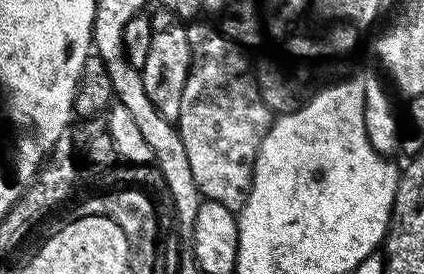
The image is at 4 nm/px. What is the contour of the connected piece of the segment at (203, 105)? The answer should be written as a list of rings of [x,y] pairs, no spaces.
[[[194,20],[186,27],[188,32],[188,44],[190,45],[190,67],[188,68],[188,80],[184,80],[184,97],[180,100],[180,116],[176,123],[180,132],[180,140],[184,140],[184,149],[188,151],[188,160],[192,167],[192,176],[196,179],[196,188],[200,188],[203,199],[216,204],[224,204],[224,208],[235,212],[241,210],[243,204],[248,200],[250,189],[254,183],[254,161],[258,155],[260,144],[264,136],[268,136],[272,125],[272,111],[266,107],[264,100],[260,96],[258,86],[254,82],[252,73],[252,62],[246,59],[247,51],[243,49],[234,39],[226,37],[217,25],[202,22],[203,20]]]

